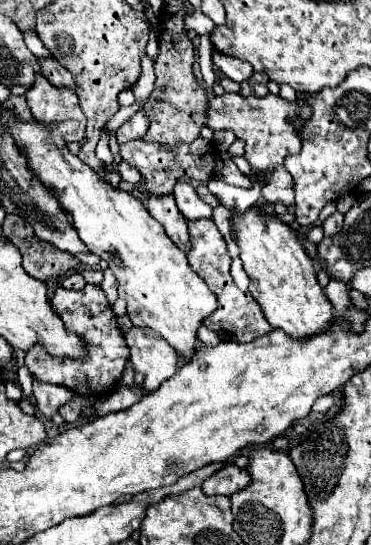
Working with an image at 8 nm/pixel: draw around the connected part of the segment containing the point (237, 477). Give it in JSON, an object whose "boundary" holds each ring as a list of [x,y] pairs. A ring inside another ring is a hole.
{"boundary":[[[227,464],[225,468],[217,470],[217,474],[211,474],[205,482],[203,482],[203,492],[207,496],[231,496],[233,492],[245,488],[249,484],[249,474],[243,468],[237,468],[233,464]]]}

